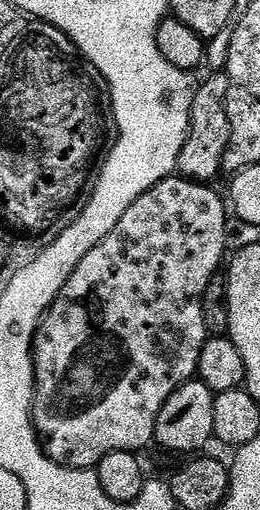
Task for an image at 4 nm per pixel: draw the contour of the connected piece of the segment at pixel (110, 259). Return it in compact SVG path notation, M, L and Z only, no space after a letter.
M172 174L166 180L153 186L125 214L121 222L112 230L73 270L69 282L61 290L61 294L53 302L53 306L43 317L43 323L39 325L39 333L35 335L35 406L31 410L31 419L44 452L50 460L64 464L67 468L94 469L109 454L114 452L138 453L139 448L149 445L155 439L155 427L157 426L157 414L161 414L161 406L165 406L167 399L187 381L196 379L201 362L201 350L209 339L209 333L205 326L205 314L203 313L203 299L209 282L220 271L227 252L227 216L229 218L229 204L223 200L206 183L180 178Z

